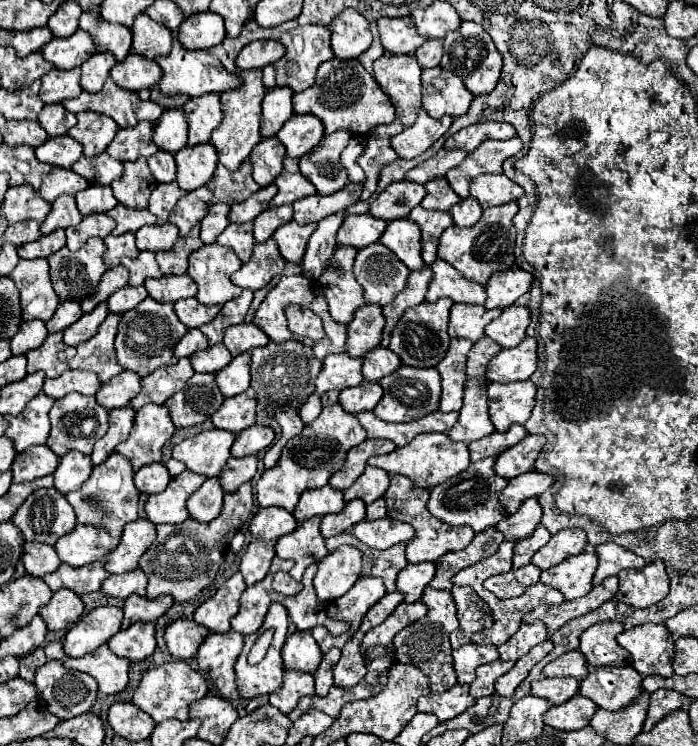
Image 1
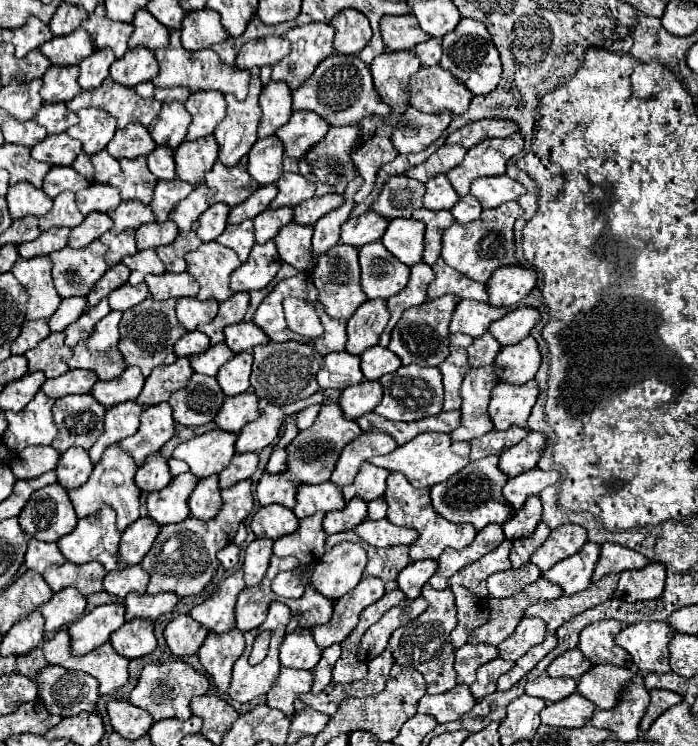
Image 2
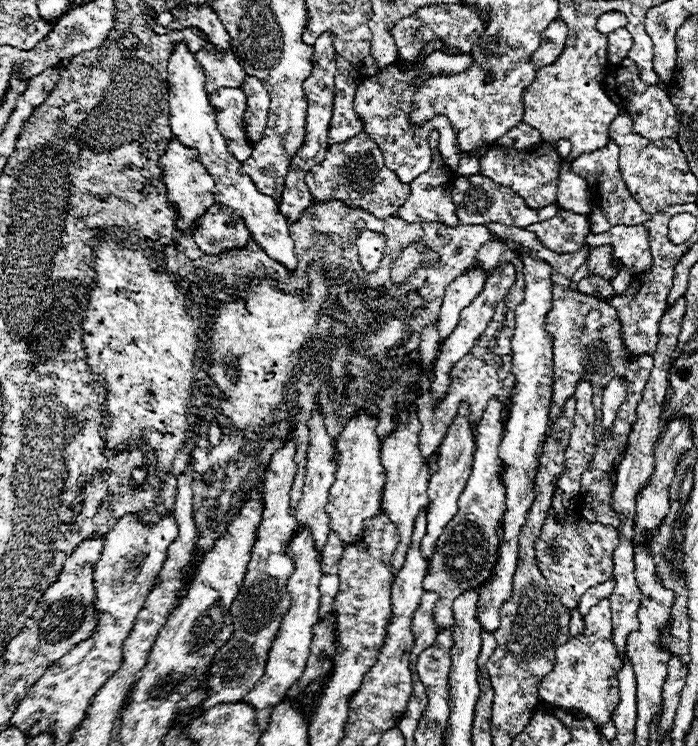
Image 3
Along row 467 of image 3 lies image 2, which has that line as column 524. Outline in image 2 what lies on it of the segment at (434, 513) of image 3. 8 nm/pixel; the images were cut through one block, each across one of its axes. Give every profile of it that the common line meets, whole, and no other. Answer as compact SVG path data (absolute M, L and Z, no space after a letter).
M528 432L528 436L520 444L516 444L516 446L508 448L504 454L500 454L498 468L508 478L514 478L526 470L536 468L536 462L544 450L544 442L546 442L544 434Z

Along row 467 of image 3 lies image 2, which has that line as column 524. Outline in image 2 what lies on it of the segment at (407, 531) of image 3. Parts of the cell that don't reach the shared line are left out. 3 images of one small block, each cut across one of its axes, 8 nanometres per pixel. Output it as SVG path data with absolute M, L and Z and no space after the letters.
M534 380L526 384L506 384L500 382L492 388L490 396L490 418L496 430L508 430L510 426L526 428L532 406L538 398L538 386Z

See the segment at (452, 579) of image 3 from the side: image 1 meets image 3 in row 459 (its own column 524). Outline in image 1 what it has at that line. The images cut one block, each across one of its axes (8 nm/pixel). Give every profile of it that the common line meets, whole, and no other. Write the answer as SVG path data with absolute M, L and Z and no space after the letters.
M530 470L526 474L520 474L512 480L508 480L508 486L504 488L504 492L500 496L500 504L506 510L506 514L514 514L518 510L518 506L522 504L522 500L540 496L552 484L554 484L552 474Z

